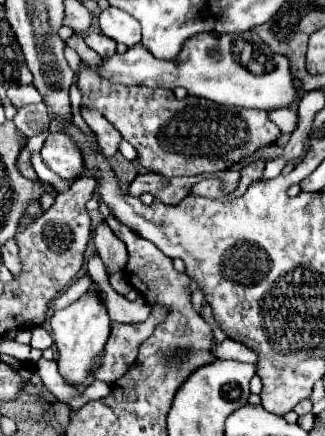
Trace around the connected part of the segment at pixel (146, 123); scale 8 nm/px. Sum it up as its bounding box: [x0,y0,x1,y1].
[68,34,282,178]

